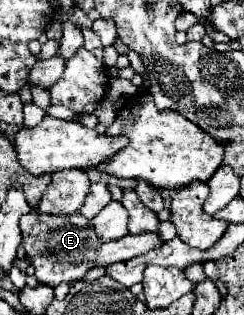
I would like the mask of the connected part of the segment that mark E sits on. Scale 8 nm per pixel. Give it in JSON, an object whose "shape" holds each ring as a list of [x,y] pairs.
{"shape":[[[33,210],[21,216],[21,232],[25,254],[35,266],[37,282],[51,288],[81,280],[91,270],[89,264],[93,264],[93,256],[97,256],[97,248],[103,244],[97,232],[89,228],[89,220],[77,212],[71,216],[49,216]]]}

